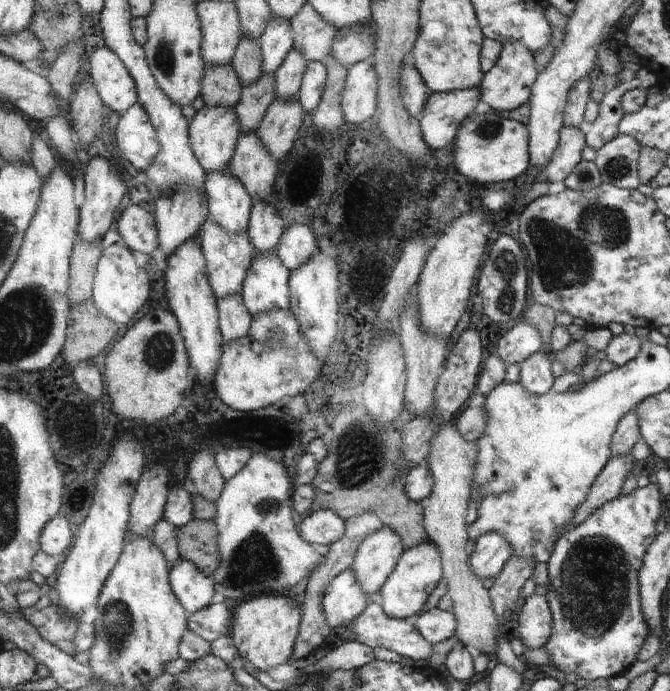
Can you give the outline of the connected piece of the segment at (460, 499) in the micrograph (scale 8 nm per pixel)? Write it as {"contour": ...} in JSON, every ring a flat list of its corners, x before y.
{"contour":[[443,422,437,436,431,442,431,450,426,461,432,473,435,486,430,504,424,510,424,526,430,541,440,549,444,578,447,582,447,594,451,597,454,609,452,613,458,621,458,640,472,653,488,655,495,650,499,636,500,622,493,610,490,590,483,586,481,576,473,572,471,555,467,554,467,508,471,496,473,480,476,478,477,456,480,445,477,440,469,441,453,422]]}

